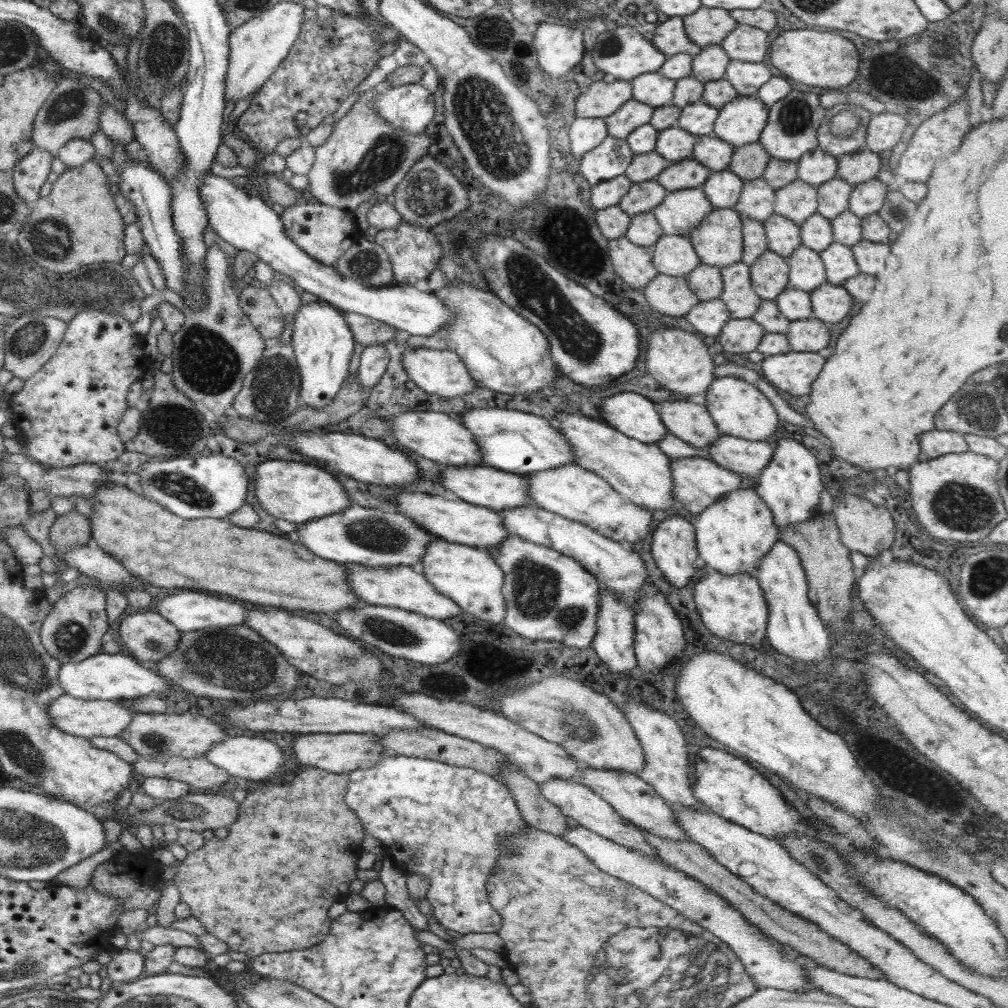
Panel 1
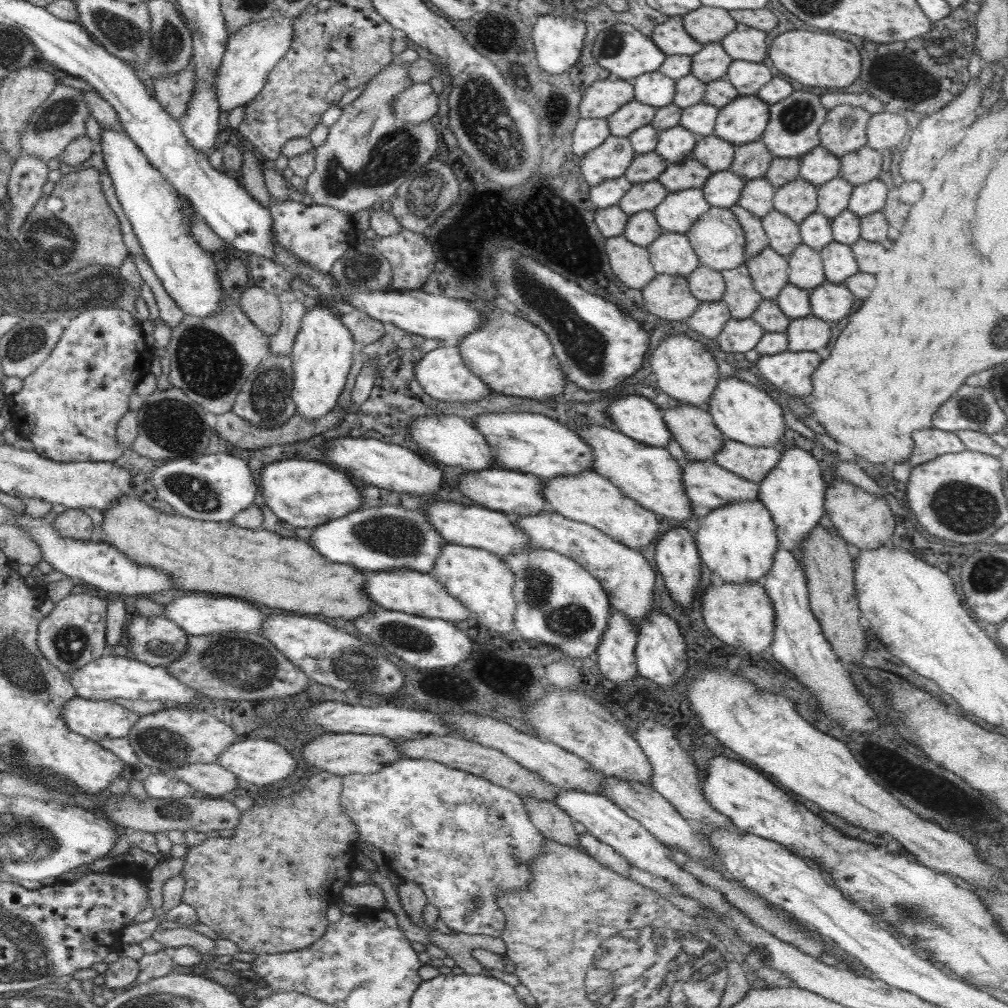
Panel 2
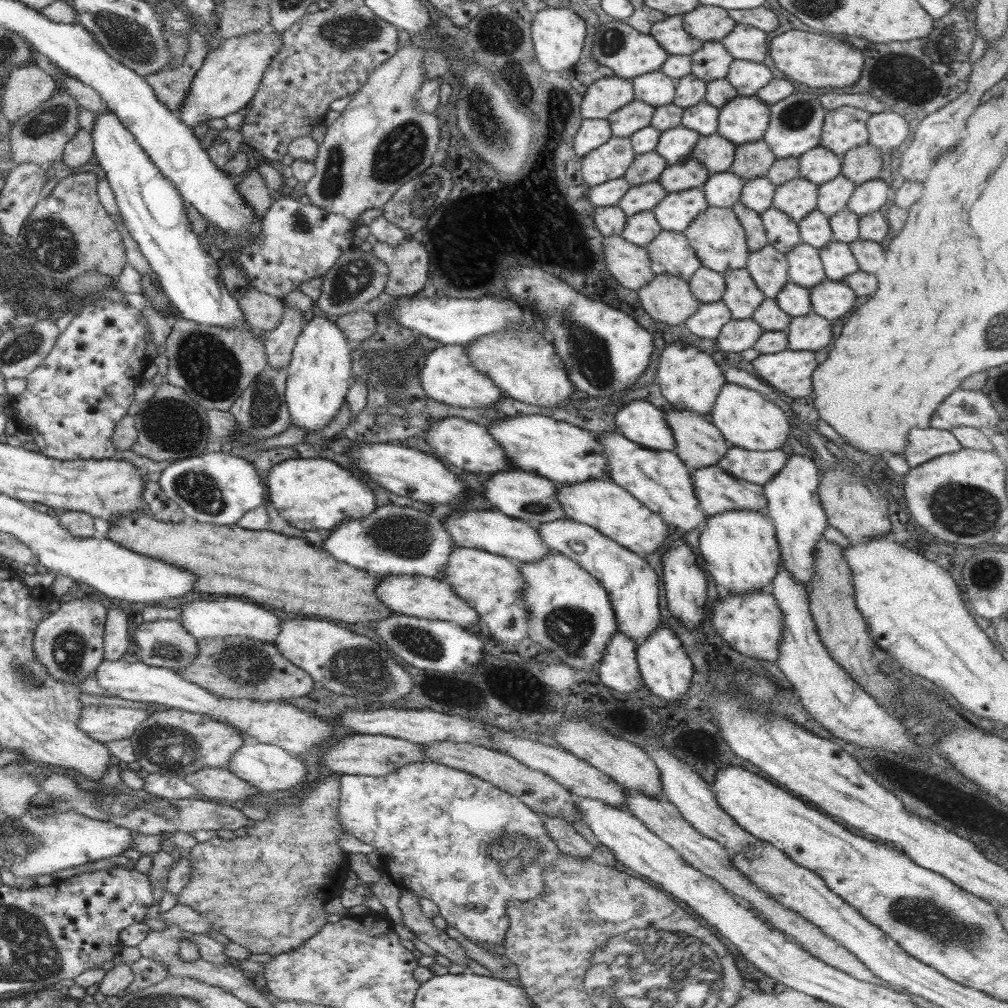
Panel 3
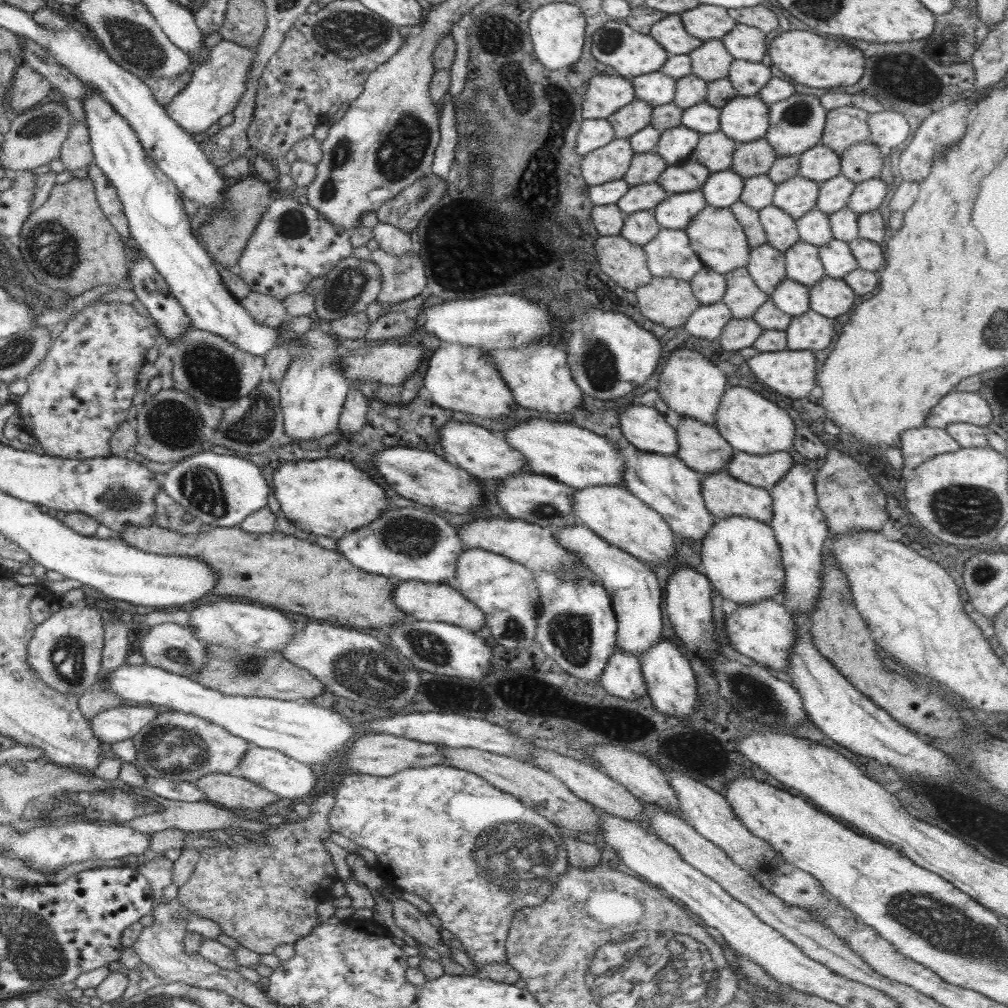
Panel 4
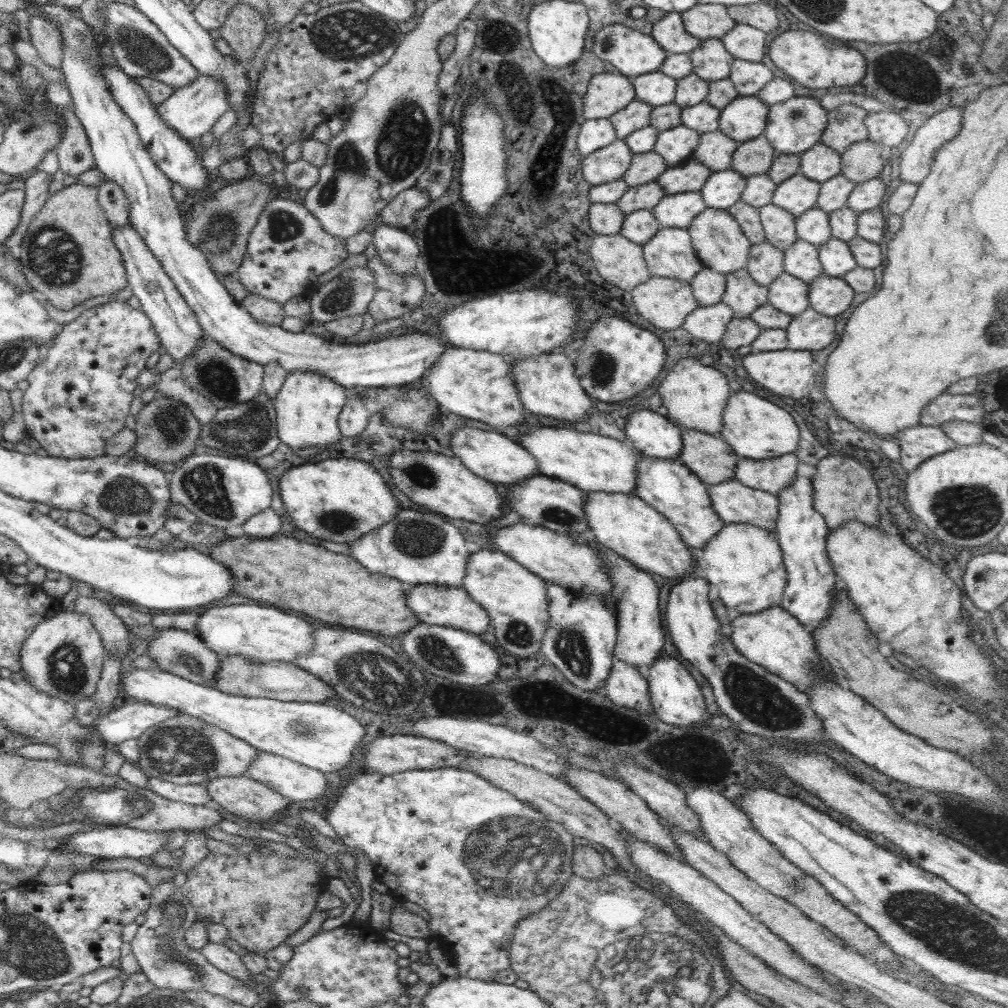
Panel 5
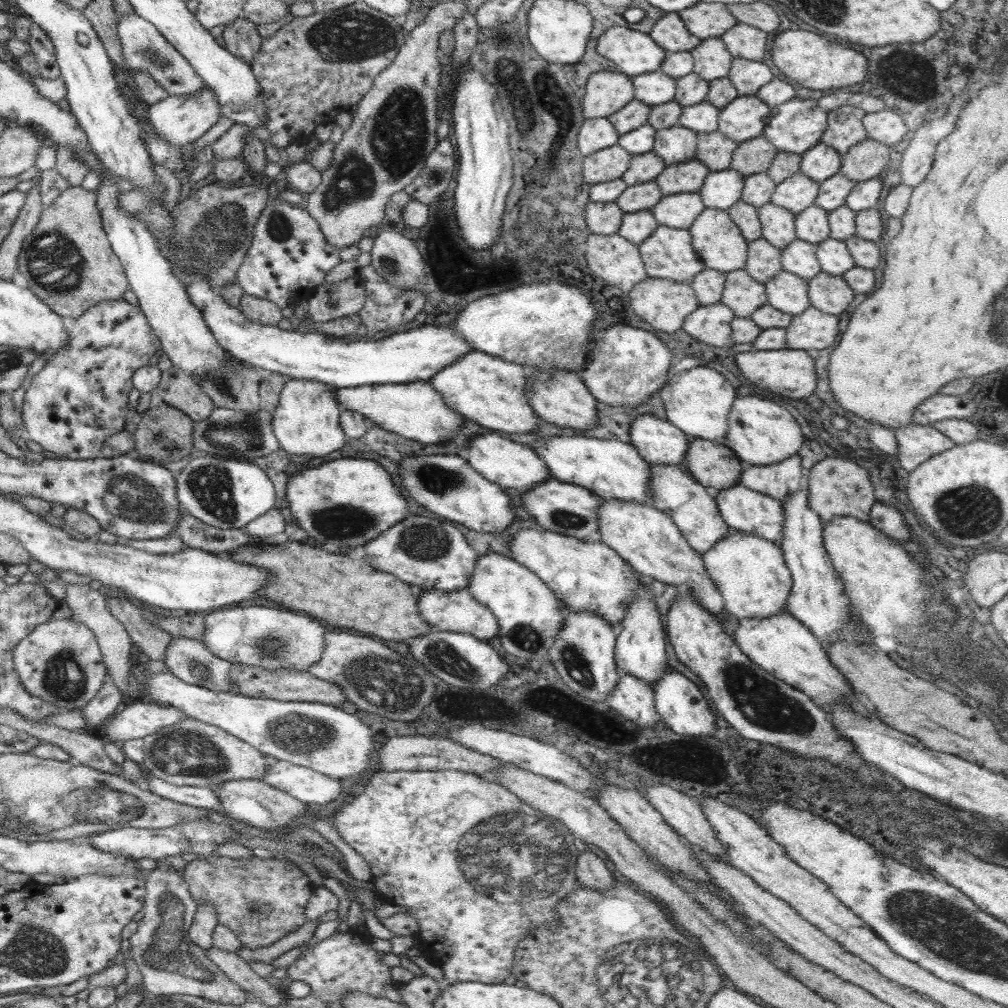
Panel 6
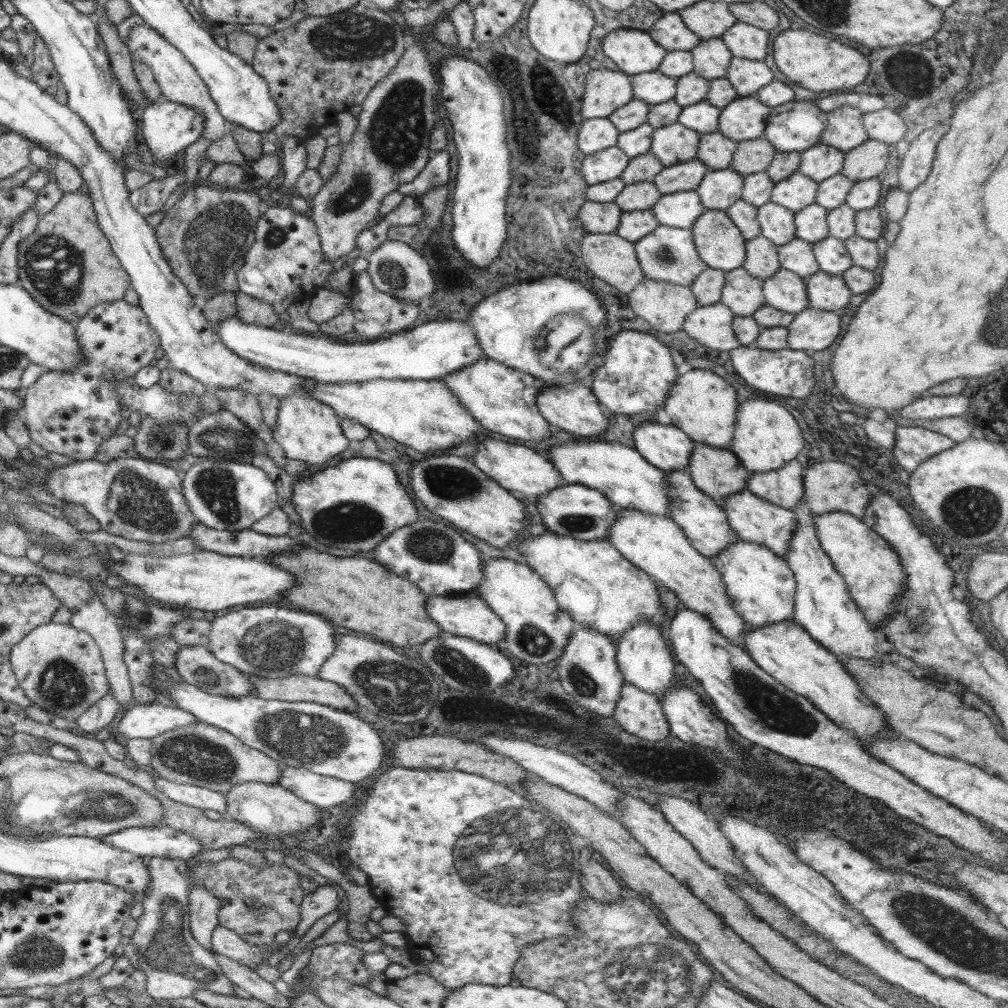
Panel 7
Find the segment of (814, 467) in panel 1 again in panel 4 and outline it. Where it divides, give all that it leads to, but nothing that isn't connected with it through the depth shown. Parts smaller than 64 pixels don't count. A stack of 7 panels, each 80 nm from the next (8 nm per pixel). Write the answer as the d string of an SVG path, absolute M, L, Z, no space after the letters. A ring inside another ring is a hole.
M797 458L793 467L783 476L778 484L771 488L770 492L773 498L773 515L769 525L775 534L778 546L781 550L781 561L785 570L784 586L785 593L781 597L780 603L784 605L789 612L805 612L811 614L815 608L815 602L818 600L822 584L823 575L823 554L824 540L828 536L828 525L824 513L818 508L817 494L815 491L815 474L798 465L803 460Z

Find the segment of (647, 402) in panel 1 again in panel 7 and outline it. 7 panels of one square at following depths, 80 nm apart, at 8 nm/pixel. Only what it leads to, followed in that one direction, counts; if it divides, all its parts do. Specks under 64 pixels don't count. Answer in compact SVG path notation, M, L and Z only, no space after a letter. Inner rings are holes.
M648 417L634 429L633 441L635 450L661 471L685 470L696 445L683 430Z

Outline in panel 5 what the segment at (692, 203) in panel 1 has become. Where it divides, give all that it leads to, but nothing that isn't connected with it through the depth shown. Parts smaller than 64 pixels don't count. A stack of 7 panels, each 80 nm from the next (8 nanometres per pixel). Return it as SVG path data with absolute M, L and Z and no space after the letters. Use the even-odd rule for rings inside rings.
M682 192L664 195L651 210L663 227L687 229L692 219L706 209L701 192Z

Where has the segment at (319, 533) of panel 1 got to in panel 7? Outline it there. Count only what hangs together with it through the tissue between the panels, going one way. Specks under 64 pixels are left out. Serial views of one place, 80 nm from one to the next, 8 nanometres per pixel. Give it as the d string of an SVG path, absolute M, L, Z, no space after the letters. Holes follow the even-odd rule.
M428 518L395 530L376 547L374 561L413 582L425 597L474 593L483 581L483 564L475 546L450 526Z

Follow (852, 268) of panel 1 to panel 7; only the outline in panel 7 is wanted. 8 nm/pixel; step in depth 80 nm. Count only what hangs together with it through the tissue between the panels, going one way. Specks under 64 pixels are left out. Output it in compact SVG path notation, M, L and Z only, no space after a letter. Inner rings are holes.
M830 234L813 243L812 250L820 271L840 276L841 273L854 265L846 250L845 241Z

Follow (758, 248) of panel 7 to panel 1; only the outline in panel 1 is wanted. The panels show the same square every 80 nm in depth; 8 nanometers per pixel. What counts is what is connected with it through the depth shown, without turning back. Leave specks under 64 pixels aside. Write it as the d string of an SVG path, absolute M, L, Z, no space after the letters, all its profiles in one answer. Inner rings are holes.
M768 249L750 266L754 292L764 300L775 301L789 287L789 266L784 257Z

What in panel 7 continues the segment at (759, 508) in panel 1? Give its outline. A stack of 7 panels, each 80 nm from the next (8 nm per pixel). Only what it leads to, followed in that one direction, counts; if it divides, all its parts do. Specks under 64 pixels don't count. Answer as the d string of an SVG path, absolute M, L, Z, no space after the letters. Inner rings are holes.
M739 539L710 560L722 575L730 604L748 627L756 629L793 619L796 581L784 557L765 546Z

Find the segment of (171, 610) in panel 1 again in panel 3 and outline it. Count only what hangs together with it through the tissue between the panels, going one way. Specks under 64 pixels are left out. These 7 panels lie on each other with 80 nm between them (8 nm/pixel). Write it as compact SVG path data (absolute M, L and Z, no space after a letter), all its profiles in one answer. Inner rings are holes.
M196 600L182 606L180 614L181 626L198 641L204 638L216 639L216 637L245 637L264 643L275 644L278 631L280 631L280 619L272 612L262 610L260 606L242 602L242 600Z

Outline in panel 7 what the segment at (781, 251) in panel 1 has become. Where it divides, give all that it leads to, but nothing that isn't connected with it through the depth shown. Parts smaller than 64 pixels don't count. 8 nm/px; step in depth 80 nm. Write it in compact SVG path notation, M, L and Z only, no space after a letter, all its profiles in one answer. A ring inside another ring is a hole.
M768 202L757 208L757 221L761 234L771 240L776 246L790 242L795 237L795 218L790 210Z

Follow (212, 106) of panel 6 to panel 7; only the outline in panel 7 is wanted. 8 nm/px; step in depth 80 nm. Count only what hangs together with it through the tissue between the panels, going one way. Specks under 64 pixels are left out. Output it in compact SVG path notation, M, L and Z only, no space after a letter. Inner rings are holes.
M161 99L150 103L142 112L142 138L147 149L147 160L172 165L174 157L181 150L184 151L190 145L193 146L202 137L203 130L203 112L179 102Z

